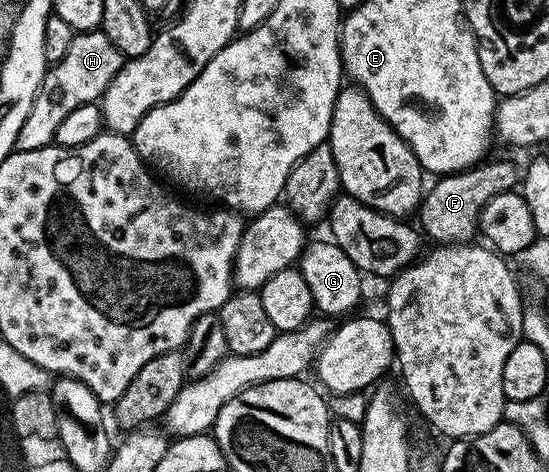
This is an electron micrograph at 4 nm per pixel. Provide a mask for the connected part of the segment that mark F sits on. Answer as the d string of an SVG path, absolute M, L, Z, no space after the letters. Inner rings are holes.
M497 159L494 163L482 161L476 167L457 171L454 175L443 175L436 180L433 188L424 192L419 208L421 223L419 227L426 236L429 235L437 245L451 243L468 243L478 234L477 222L483 205L491 197L504 191L512 191L518 186L519 171L509 163ZM474 235L474 236L473 236Z

